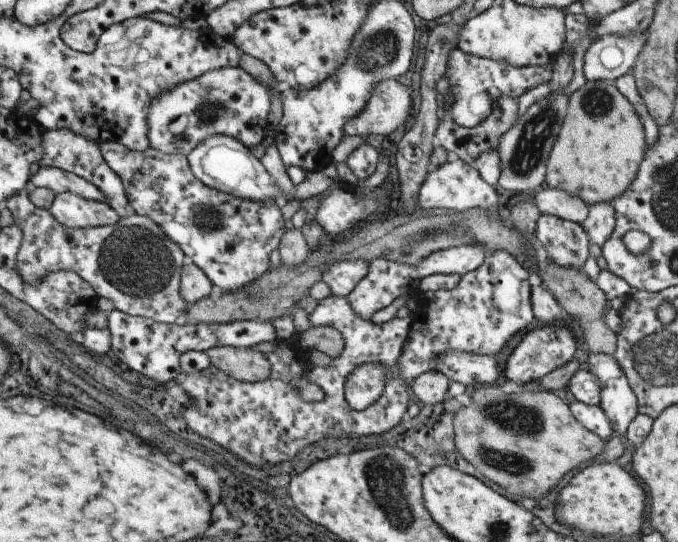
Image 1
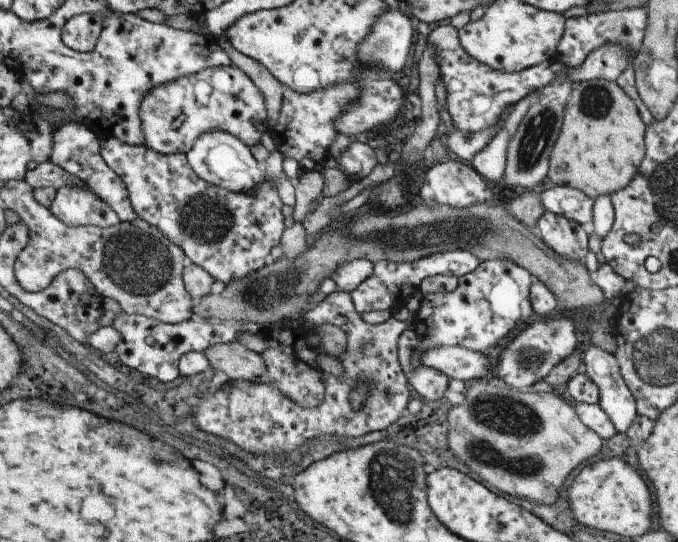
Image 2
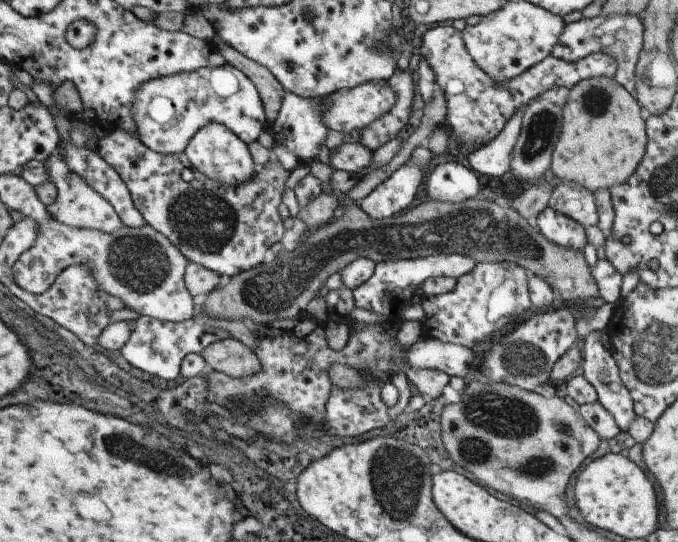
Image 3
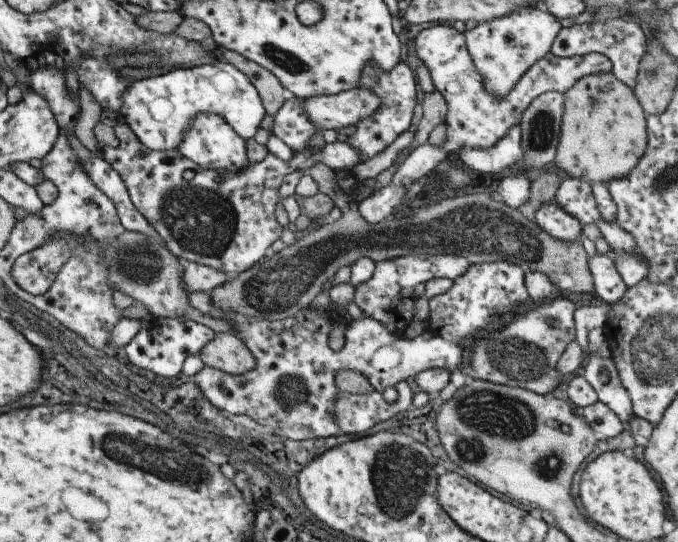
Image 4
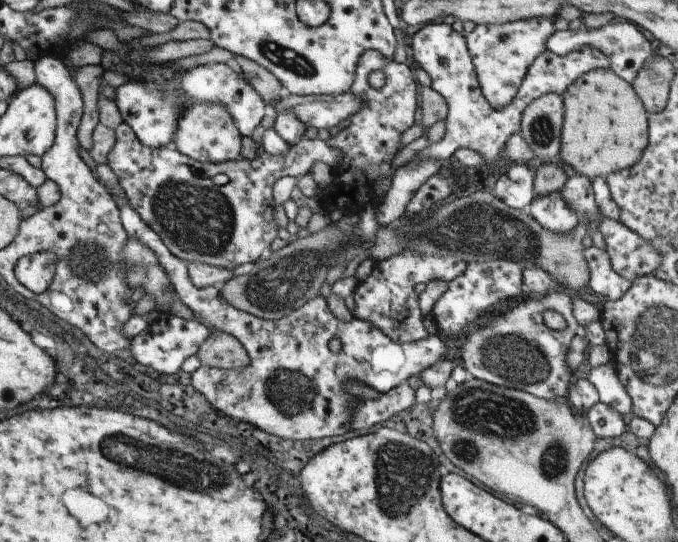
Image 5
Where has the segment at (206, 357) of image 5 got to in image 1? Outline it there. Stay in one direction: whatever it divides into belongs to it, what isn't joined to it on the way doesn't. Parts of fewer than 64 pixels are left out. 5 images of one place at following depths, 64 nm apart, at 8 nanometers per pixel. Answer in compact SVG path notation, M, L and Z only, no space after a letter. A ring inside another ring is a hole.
M211 348L207 356L225 376L239 382L265 382L271 378L271 362L257 348Z

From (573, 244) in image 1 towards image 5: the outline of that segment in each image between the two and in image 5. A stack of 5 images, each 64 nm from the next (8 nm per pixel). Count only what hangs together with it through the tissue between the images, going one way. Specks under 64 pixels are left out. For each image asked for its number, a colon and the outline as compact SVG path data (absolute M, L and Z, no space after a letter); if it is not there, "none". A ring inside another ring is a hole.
2: M545 212L537 220L539 236L541 240L561 258L583 262L587 250L587 234L581 230L581 224L571 222L567 218L555 216L551 212Z
3: M545 208L535 218L535 224L537 224L537 230L541 232L541 236L547 238L551 244L583 254L587 240L585 240L585 232L579 222L575 222L551 208Z
4: M555 202L541 206L535 212L535 224L547 232L553 240L561 240L561 242L581 242L581 224L577 218L569 216L565 210L561 210Z
5: M553 192L545 198L535 198L529 206L531 218L549 232L565 236L579 226L579 216L565 204L559 192Z

